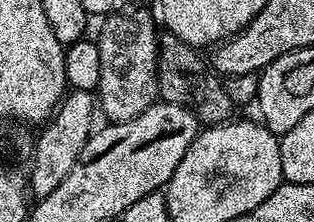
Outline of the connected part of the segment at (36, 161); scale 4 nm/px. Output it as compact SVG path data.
M71 90L40 129L44 130L40 132L39 138L37 134L29 175L29 190L36 199L49 196L49 192L53 192L53 188L57 188L57 184L61 184L61 180L73 172L73 164L77 164L85 144L91 139L96 125L95 114L97 118L96 95L90 90Z

